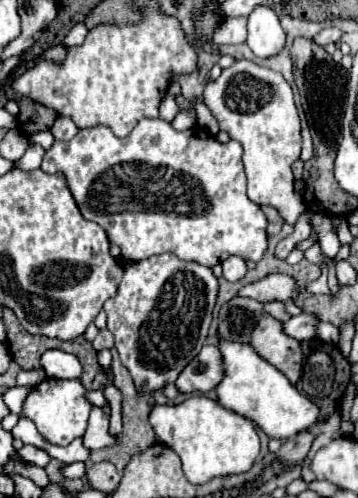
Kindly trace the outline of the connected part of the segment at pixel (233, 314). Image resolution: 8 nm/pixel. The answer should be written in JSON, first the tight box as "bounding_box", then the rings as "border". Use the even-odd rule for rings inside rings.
{"bounding_box":[217,297,303,385],"border":[[[233,297],[231,301],[227,301],[219,311],[219,327],[217,327],[219,339],[237,341],[237,343],[249,343],[259,357],[263,357],[273,367],[277,367],[295,385],[299,381],[301,369],[303,369],[301,345],[299,345],[299,341],[289,339],[281,331],[281,321],[265,315],[261,307],[263,305],[259,301],[253,301],[253,299],[247,299],[247,297]]]}

